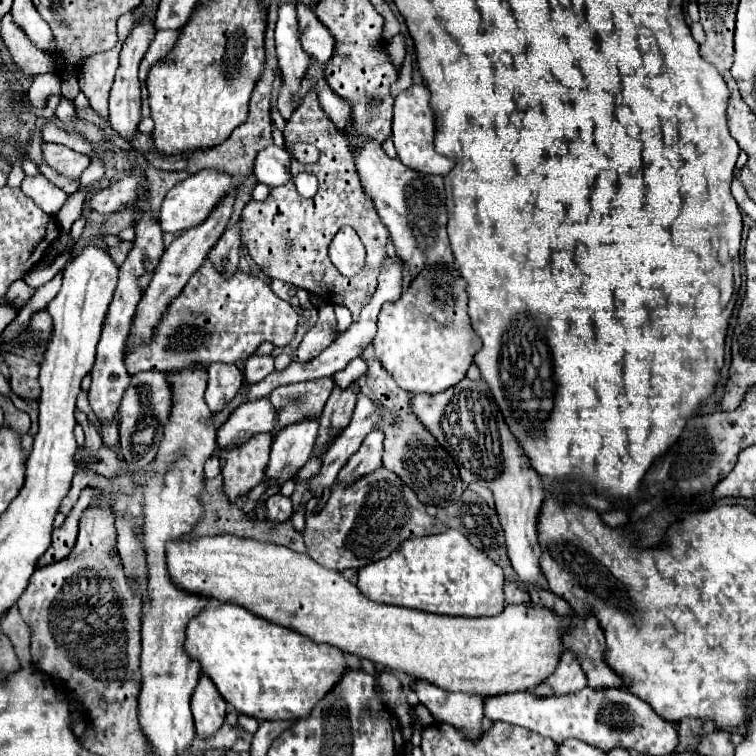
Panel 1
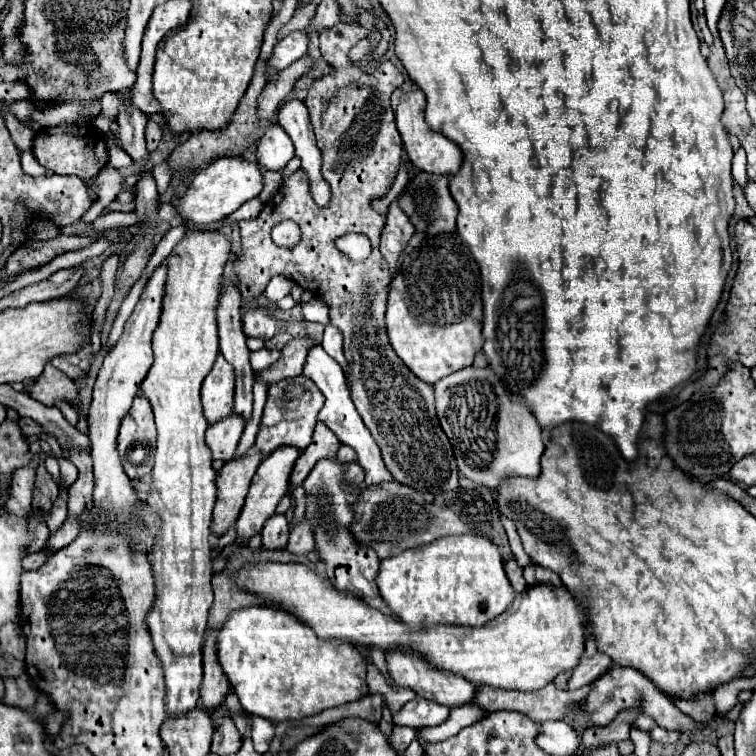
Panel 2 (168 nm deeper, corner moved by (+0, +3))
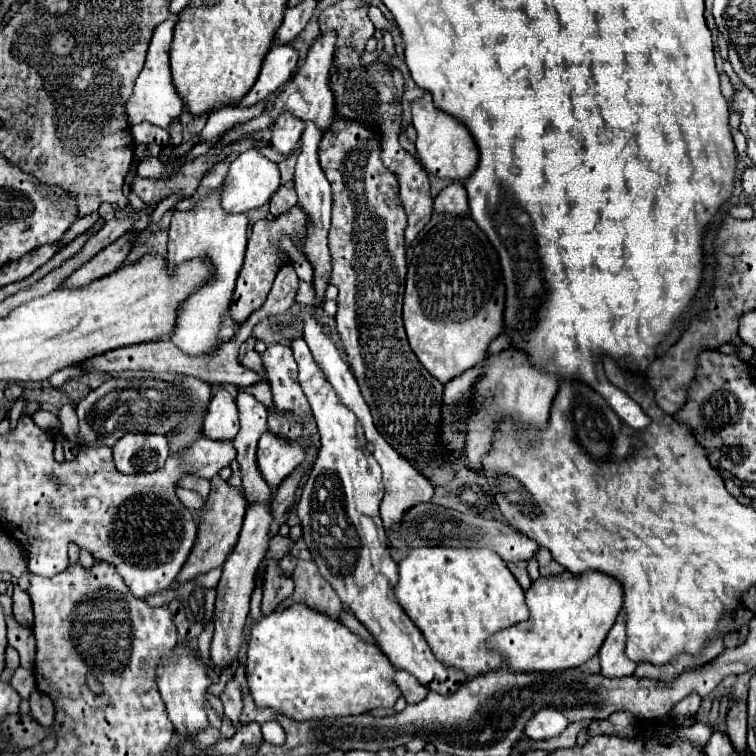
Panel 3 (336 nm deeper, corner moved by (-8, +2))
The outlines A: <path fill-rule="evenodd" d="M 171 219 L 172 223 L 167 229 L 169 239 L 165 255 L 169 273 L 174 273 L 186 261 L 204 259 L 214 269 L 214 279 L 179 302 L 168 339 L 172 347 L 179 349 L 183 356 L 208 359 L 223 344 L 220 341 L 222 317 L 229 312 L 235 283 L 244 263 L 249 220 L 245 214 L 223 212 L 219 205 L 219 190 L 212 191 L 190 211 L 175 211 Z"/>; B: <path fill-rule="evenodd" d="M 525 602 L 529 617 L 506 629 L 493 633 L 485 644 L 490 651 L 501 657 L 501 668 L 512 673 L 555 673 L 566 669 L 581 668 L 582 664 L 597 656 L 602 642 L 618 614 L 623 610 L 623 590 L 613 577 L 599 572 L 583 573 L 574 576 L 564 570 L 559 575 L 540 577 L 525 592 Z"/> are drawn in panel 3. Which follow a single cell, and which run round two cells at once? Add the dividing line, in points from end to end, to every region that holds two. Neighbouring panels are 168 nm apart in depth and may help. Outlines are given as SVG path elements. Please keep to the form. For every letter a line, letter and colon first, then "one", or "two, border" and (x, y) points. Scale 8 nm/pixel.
A: one
B: one

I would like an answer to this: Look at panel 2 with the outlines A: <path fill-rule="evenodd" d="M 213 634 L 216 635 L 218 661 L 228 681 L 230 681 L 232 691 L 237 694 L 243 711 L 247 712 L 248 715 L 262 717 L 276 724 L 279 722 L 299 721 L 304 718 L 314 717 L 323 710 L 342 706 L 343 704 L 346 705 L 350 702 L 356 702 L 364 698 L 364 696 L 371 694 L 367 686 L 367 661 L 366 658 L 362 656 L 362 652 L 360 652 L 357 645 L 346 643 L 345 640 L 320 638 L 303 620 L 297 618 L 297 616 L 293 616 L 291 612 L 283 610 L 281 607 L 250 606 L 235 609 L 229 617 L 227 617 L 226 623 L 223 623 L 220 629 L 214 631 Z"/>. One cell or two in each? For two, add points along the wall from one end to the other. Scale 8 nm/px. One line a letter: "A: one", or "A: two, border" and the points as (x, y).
A: one

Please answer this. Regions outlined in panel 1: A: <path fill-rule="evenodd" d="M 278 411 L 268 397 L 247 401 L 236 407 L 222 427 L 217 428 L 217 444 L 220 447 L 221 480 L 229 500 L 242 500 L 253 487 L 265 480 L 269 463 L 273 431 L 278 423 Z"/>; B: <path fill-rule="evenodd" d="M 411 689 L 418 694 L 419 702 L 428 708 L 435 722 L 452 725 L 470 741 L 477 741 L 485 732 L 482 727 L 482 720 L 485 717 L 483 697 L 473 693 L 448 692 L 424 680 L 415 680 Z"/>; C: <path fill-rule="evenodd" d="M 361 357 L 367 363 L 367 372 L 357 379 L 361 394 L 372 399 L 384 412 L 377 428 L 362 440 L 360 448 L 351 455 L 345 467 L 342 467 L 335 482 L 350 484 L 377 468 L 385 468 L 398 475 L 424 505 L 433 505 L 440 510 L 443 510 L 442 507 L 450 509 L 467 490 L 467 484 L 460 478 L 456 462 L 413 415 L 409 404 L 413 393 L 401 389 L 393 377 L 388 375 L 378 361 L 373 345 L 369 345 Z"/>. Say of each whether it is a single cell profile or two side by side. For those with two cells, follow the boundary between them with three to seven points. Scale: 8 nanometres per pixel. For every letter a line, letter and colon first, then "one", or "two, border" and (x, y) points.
A: two, border (272, 433), (270, 431), (258, 432), (252, 434), (244, 442), (220, 448)
B: one
C: two, border (376, 428), (384, 435), (381, 457), (381, 465), (383, 467)

